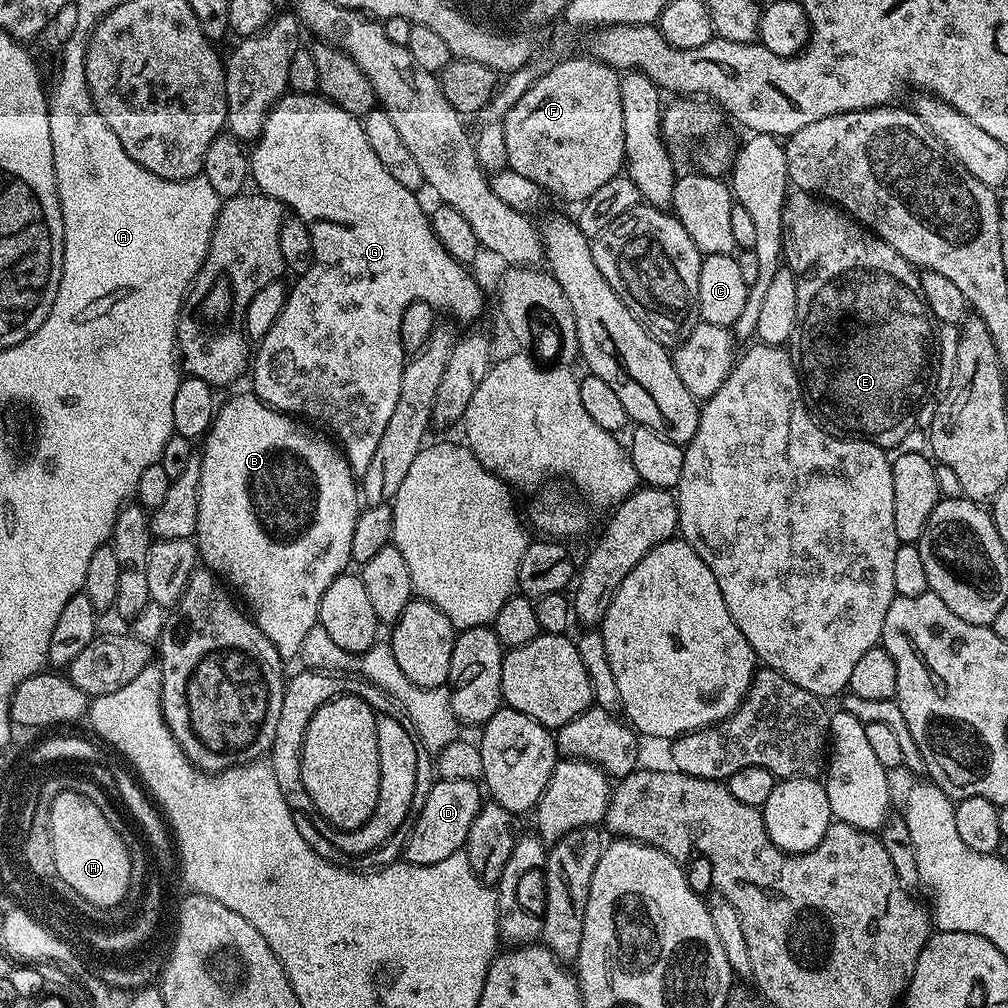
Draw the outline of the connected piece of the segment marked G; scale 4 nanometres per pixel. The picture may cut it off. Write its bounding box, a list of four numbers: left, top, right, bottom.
[250,92,484,478]

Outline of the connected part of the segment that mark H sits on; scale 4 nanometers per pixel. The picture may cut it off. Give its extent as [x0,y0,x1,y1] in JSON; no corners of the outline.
[50,791,130,906]

